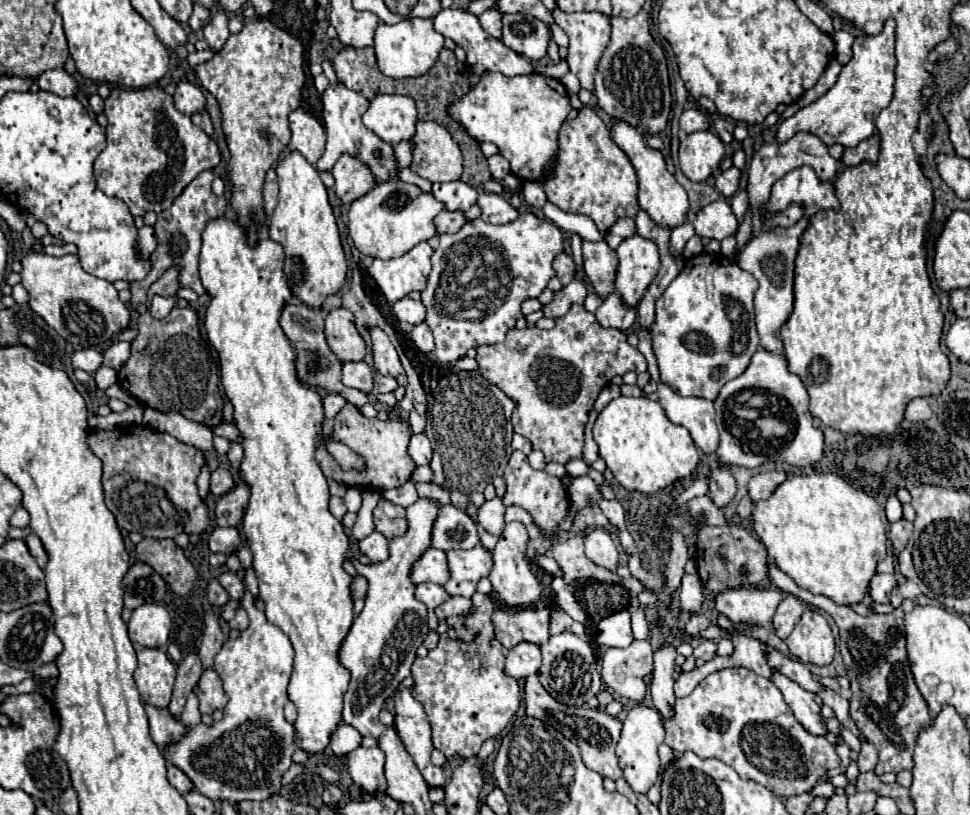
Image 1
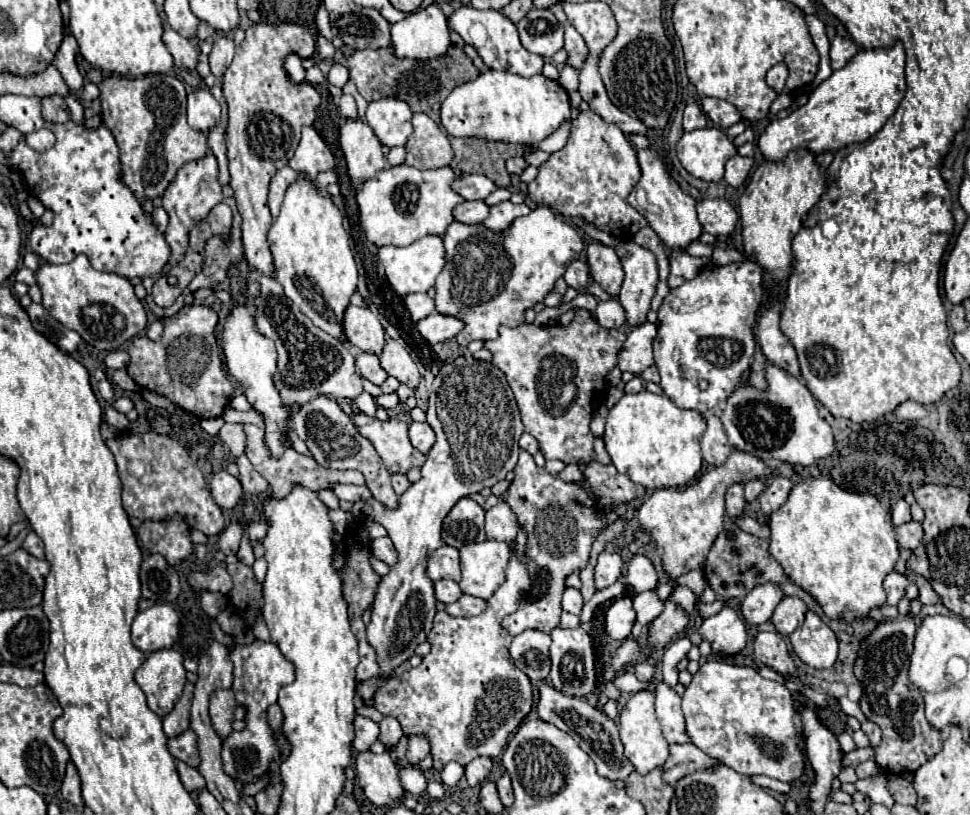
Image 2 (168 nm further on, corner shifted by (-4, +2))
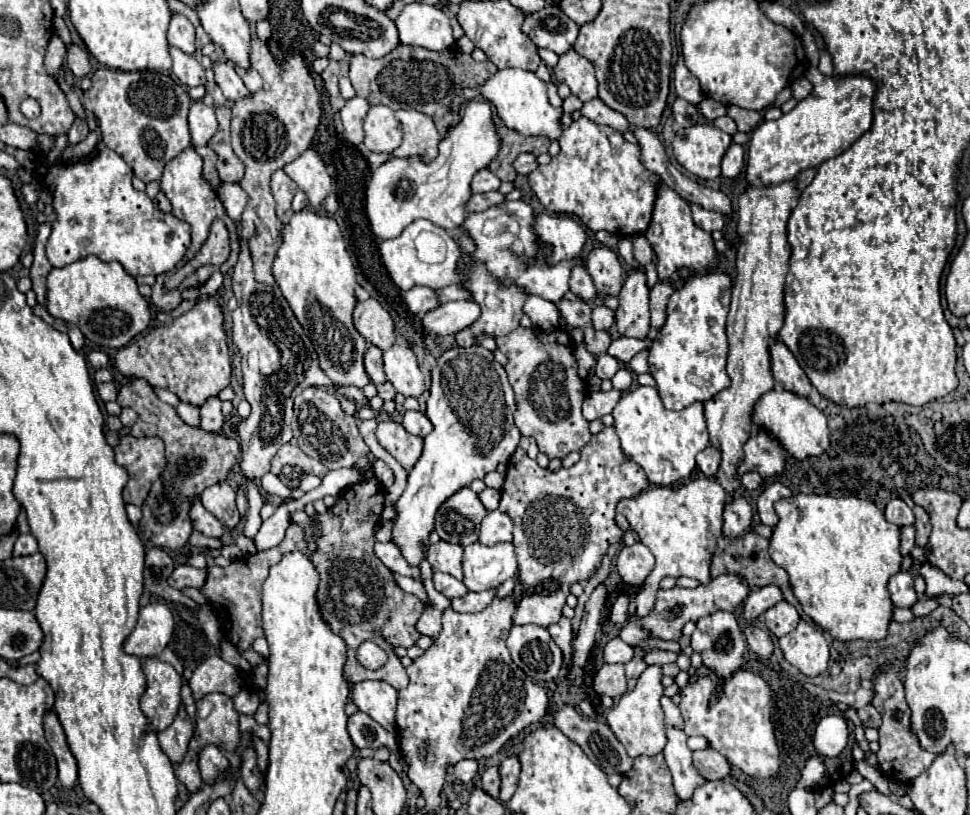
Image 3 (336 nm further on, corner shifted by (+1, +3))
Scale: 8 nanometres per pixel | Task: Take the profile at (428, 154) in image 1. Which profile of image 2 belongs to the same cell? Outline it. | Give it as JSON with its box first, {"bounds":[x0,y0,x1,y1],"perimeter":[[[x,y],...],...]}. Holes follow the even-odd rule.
{"bounds":[405,113,453,169],"perimeter":[[[415,113],[411,119],[415,131],[407,141],[405,165],[417,169],[437,169],[453,163],[453,149],[447,135],[423,113]]]}

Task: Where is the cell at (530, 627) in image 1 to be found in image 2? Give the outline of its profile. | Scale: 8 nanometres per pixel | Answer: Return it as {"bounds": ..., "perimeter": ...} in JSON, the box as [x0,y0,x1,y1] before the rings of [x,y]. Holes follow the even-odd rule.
{"bounds":[503,451,645,635],"perimeter":[[[527,451],[519,453],[519,461],[513,469],[515,479],[511,481],[511,487],[503,493],[503,501],[509,503],[509,507],[519,519],[519,525],[527,533],[525,555],[533,559],[541,569],[549,571],[553,583],[549,585],[549,591],[543,599],[533,601],[531,607],[519,607],[515,613],[505,617],[503,627],[511,635],[519,635],[525,629],[539,629],[551,633],[559,625],[565,577],[581,571],[589,563],[591,545],[599,531],[607,527],[605,511],[611,511],[621,503],[629,503],[645,493],[641,485],[633,483],[625,475],[619,475],[615,471],[615,465],[603,465],[599,461],[589,465],[595,465],[595,497],[585,483],[565,483],[549,475],[543,467],[537,467]]]}

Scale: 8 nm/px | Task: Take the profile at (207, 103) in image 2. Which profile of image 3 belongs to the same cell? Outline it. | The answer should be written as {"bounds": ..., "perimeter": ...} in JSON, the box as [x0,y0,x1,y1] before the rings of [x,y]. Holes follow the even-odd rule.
{"bounds":[188,100,218,148],"perimeter":[[[202,100],[192,102],[188,124],[190,124],[190,134],[192,134],[192,146],[198,148],[198,146],[208,144],[210,138],[214,136],[214,130],[218,128],[214,108],[206,106]]]}

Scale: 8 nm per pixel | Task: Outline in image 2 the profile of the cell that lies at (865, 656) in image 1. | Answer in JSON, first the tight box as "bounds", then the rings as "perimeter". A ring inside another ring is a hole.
{"bounds":[855,615,943,773],"perimeter":[[[911,615],[897,621],[885,621],[861,643],[861,651],[855,661],[855,677],[863,687],[861,709],[865,717],[875,721],[883,731],[883,739],[875,747],[875,761],[887,773],[913,773],[933,759],[943,747],[941,733],[927,723],[923,697],[919,695],[919,689],[911,685],[907,673],[915,631],[917,627]]]}

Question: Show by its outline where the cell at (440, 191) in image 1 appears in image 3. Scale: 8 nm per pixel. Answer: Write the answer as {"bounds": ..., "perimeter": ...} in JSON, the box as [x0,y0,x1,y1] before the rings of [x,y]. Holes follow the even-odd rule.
{"bounds":[470,170,500,192],"perimeter":[[[480,170],[474,178],[472,178],[472,184],[470,184],[472,192],[490,192],[490,190],[498,190],[500,188],[500,180],[496,174],[492,174],[490,170]]]}

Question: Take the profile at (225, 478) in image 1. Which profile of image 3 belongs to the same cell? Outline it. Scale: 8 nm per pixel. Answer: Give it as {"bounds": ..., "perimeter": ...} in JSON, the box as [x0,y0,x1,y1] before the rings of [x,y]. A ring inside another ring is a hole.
{"bounds":[202,482,240,528],"perimeter":[[[218,482],[214,486],[204,488],[202,492],[204,508],[214,514],[226,528],[236,528],[240,522],[240,514],[236,510],[236,492],[228,482]]]}

